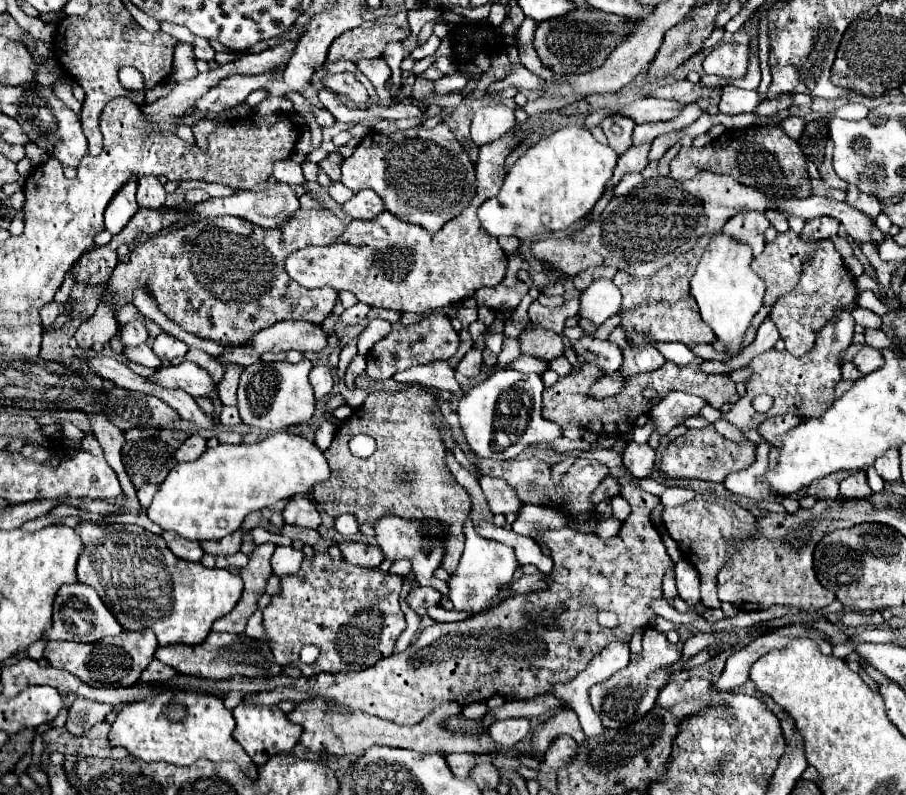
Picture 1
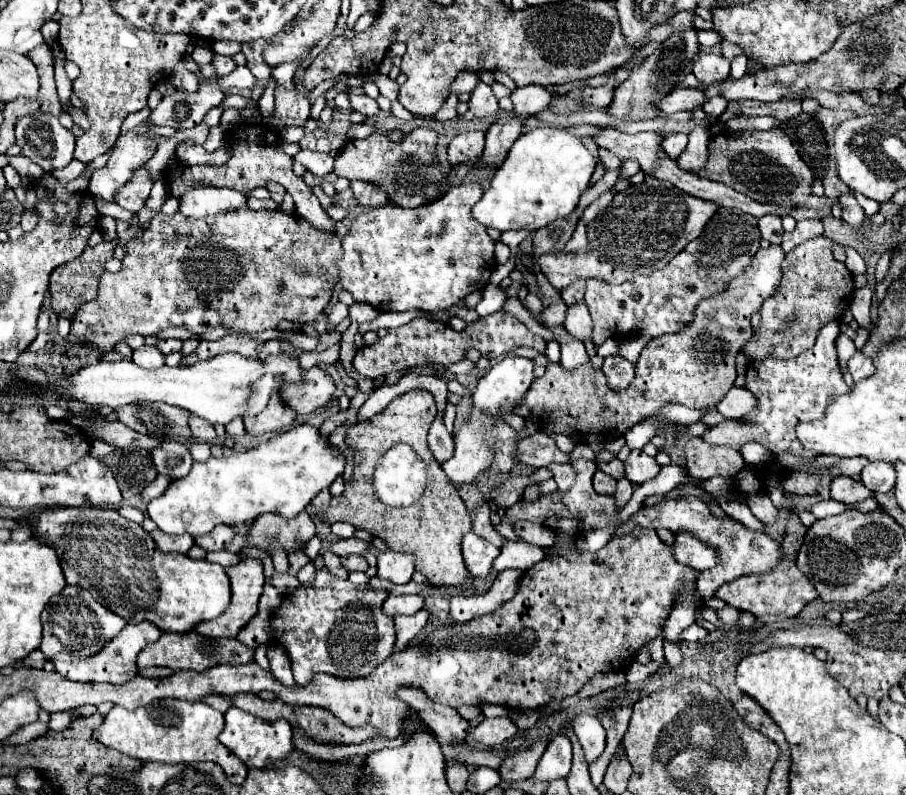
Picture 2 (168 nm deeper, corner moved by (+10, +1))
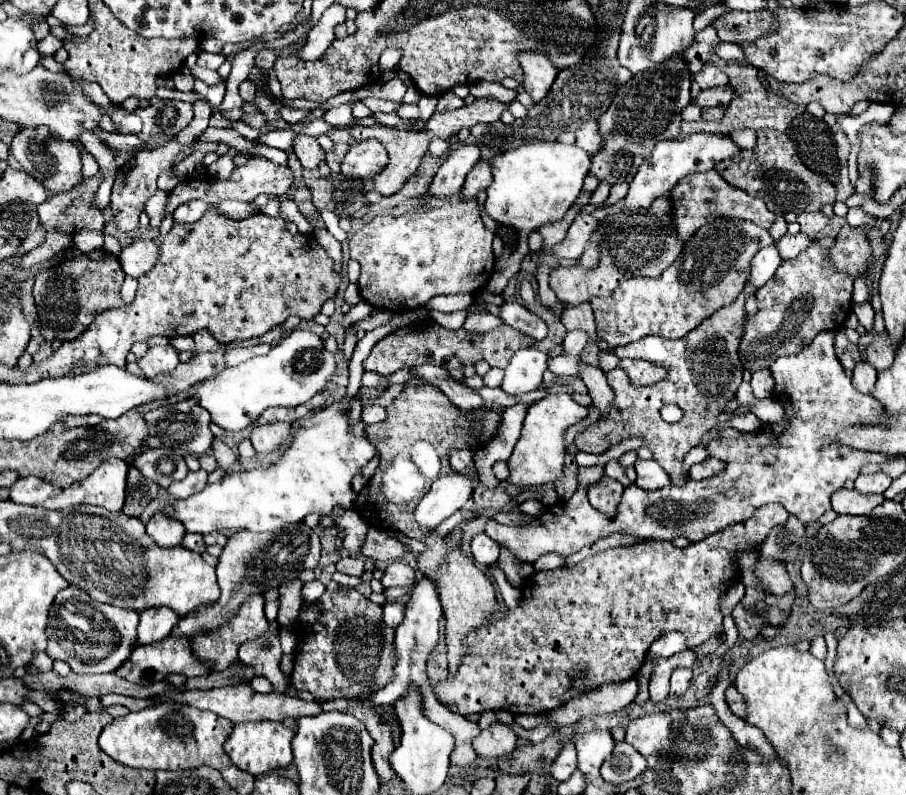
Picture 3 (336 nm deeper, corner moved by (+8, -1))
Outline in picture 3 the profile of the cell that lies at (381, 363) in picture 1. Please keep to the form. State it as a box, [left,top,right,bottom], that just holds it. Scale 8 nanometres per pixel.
[363,320,535,376]

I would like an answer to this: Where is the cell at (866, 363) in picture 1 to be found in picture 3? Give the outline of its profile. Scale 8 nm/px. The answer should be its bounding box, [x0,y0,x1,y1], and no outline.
[853,362,877,394]

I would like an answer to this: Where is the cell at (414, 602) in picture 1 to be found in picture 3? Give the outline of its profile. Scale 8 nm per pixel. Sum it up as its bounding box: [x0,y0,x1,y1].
[383,602,405,628]

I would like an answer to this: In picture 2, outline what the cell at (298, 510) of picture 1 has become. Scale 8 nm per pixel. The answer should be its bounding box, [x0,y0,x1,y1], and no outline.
[245,512,315,554]

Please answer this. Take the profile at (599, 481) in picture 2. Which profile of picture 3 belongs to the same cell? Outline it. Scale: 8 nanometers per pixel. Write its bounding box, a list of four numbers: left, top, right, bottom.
[589,476,623,516]

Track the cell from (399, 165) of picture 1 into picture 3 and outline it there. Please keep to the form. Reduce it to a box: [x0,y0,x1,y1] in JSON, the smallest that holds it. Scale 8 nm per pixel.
[341,140,387,178]

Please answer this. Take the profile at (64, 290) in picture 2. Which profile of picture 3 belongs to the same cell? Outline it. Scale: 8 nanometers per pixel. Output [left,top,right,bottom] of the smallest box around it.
[33,250,125,340]

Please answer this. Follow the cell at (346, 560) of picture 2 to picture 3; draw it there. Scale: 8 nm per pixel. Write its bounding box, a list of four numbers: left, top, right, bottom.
[336,557,366,576]

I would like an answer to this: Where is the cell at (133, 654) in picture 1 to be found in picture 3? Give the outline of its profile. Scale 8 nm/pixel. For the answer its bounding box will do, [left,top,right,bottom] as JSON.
[135,608,177,646]

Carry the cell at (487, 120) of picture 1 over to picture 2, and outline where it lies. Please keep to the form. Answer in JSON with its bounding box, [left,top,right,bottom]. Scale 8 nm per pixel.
[447,132,485,164]

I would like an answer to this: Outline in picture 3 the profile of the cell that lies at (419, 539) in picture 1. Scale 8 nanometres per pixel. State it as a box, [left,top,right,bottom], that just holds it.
[381,560,415,588]

